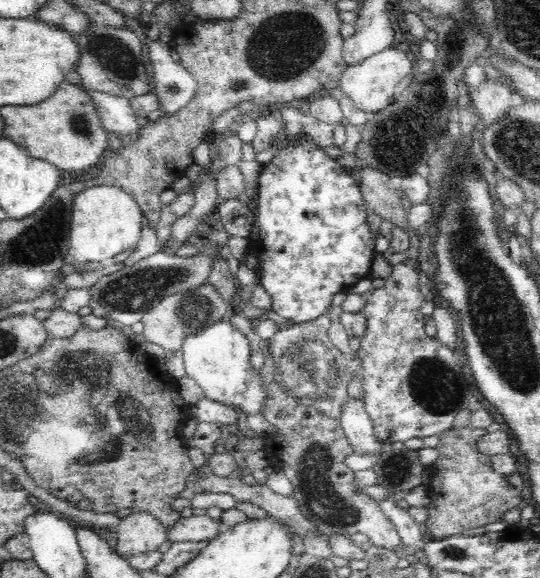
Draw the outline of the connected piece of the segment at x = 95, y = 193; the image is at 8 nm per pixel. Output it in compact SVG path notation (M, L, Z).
M115 186L89 187L82 191L79 190L77 198L72 201L69 210L70 228L69 228L69 248L68 254L73 256L76 261L81 262L101 262L121 254L124 250L133 250L141 238L141 226L143 226L144 212L139 203L127 194L127 192Z

